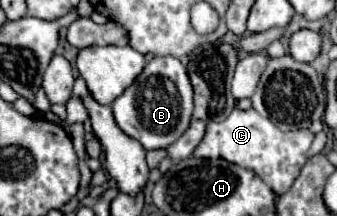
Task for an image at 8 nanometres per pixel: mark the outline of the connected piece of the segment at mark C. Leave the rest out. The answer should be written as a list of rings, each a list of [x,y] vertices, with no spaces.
[[[235,108],[223,122],[209,122],[207,132],[199,146],[195,148],[197,158],[223,158],[231,164],[241,168],[253,170],[277,196],[285,194],[295,178],[299,176],[301,168],[309,160],[309,148],[313,142],[313,134],[305,130],[295,132],[281,132],[273,122],[251,110]]]

